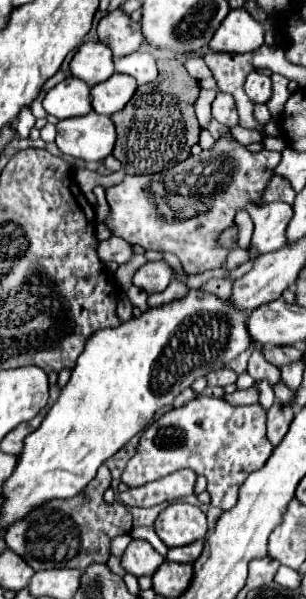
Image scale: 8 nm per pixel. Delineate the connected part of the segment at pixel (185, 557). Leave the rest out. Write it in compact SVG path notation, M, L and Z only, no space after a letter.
M194 541L194 545L184 545L182 549L168 549L166 559L174 563L194 563L202 553L204 541Z

